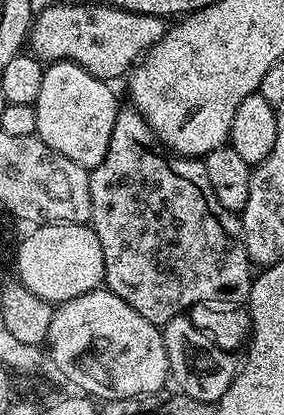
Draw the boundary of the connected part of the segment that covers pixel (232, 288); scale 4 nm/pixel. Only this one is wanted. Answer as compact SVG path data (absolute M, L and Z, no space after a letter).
M117 109L114 120L114 132L110 132L110 148L102 160L89 173L90 180L90 208L92 216L90 225L98 240L102 244L102 260L104 261L103 285L112 293L117 294L138 316L146 316L155 326L163 327L174 316L183 314L194 304L199 302L211 302L213 304L244 304L248 301L248 293L252 287L254 277L253 263L248 261L246 244L244 243L244 229L239 217L233 211L222 208L218 196L214 196L214 188L210 188L210 179L206 176L206 168L203 161L198 158L186 158L183 156L173 156L168 147L156 137L156 134L146 124L146 120L134 109Z

